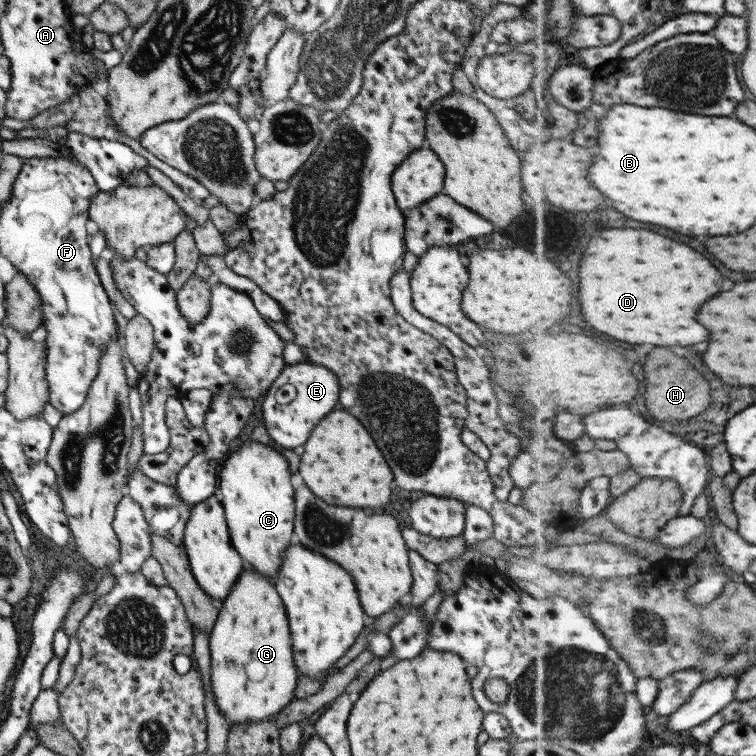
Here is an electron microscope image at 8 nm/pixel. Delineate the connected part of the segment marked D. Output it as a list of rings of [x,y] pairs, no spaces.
[[[611,228],[601,230],[589,242],[581,266],[581,306],[585,320],[597,330],[611,334],[631,344],[655,344],[655,346],[691,346],[709,340],[709,330],[697,322],[699,308],[723,290],[723,274],[699,254],[695,248],[671,240],[653,230]]]

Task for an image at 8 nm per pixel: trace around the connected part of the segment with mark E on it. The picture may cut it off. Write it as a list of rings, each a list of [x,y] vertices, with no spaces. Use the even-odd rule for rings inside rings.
[[[303,360],[300,363],[284,365],[283,370],[273,380],[273,383],[266,391],[265,398],[261,404],[263,426],[267,434],[283,448],[299,451],[299,446],[307,440],[309,430],[327,414],[331,408],[338,404],[339,386],[335,374],[323,365],[308,363]],[[284,384],[291,384],[295,388],[295,397],[287,404],[278,404],[273,398],[276,389]]]

